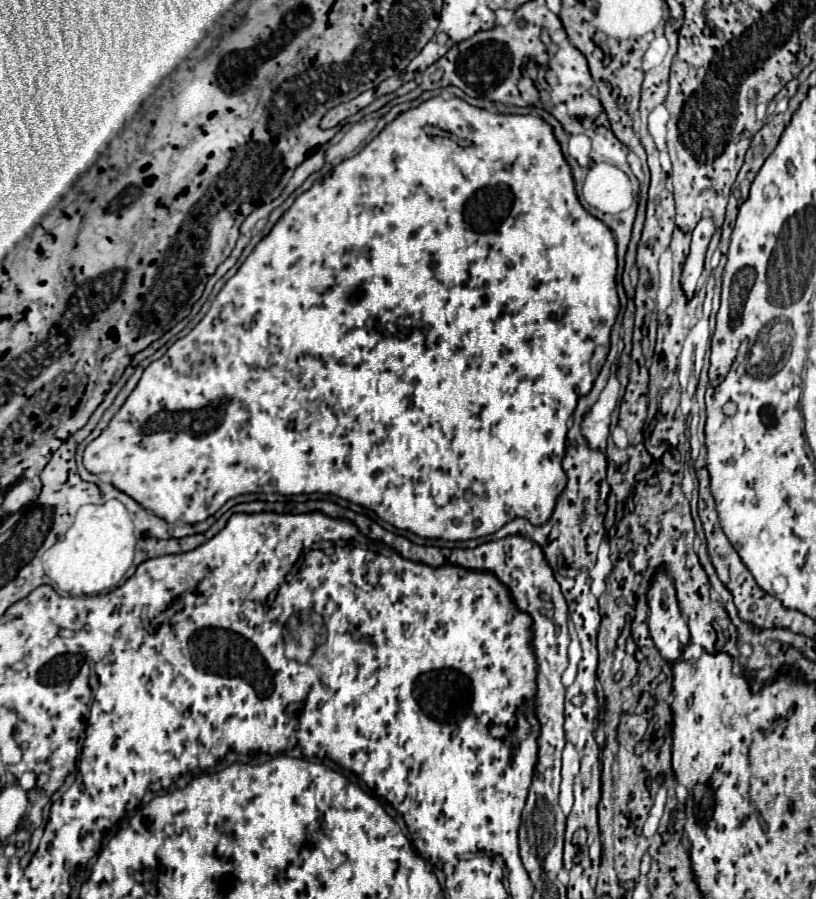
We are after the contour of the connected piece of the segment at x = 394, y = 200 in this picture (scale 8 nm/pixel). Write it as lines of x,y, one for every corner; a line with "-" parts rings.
433,97
429,101
423,101
421,105
399,113
385,129
367,143
355,157
341,161
337,167
333,167
331,175
315,181
309,191
301,193
295,203
283,213
283,217
273,225
269,235
265,235
255,249
249,253
249,257
243,261
243,265
237,269
237,273
225,283
225,287
219,291
219,295
213,299
207,315
195,325
195,329
185,335
183,339
175,341
169,351
153,361
141,375
137,387
131,391
131,395
125,399
123,407
115,413
115,417
109,421
109,425
103,429
103,433
91,441
83,453
85,469
95,475
109,475
111,483
133,497
141,507
151,511
153,515
165,519
167,523
197,523
213,515
223,507
223,503
231,497
247,493
281,493
281,495
311,494
321,491
323,494
337,495
341,499
347,499
351,503
363,505
371,511
375,511
383,521
407,529
419,537
435,537
435,539
447,539
447,541
465,541
475,539
483,535
491,535
499,531
505,523
513,521
515,517
525,517
533,525
543,525
549,521
555,501
565,489
567,475
561,467
561,459
565,453
565,437
567,437
567,421
573,415
579,397
587,395
593,387
595,377
589,371
589,359
597,345
610,345
610,334
615,323
615,317
619,313
619,299
617,285
617,245
611,229
603,225
597,217
593,217
577,199
575,193
575,181
571,175
571,167
567,159
563,157
561,145
557,143
553,135
553,127
543,121
537,115
505,115
505,113
491,113
487,109
479,109
469,105
467,101
459,97
443,99

